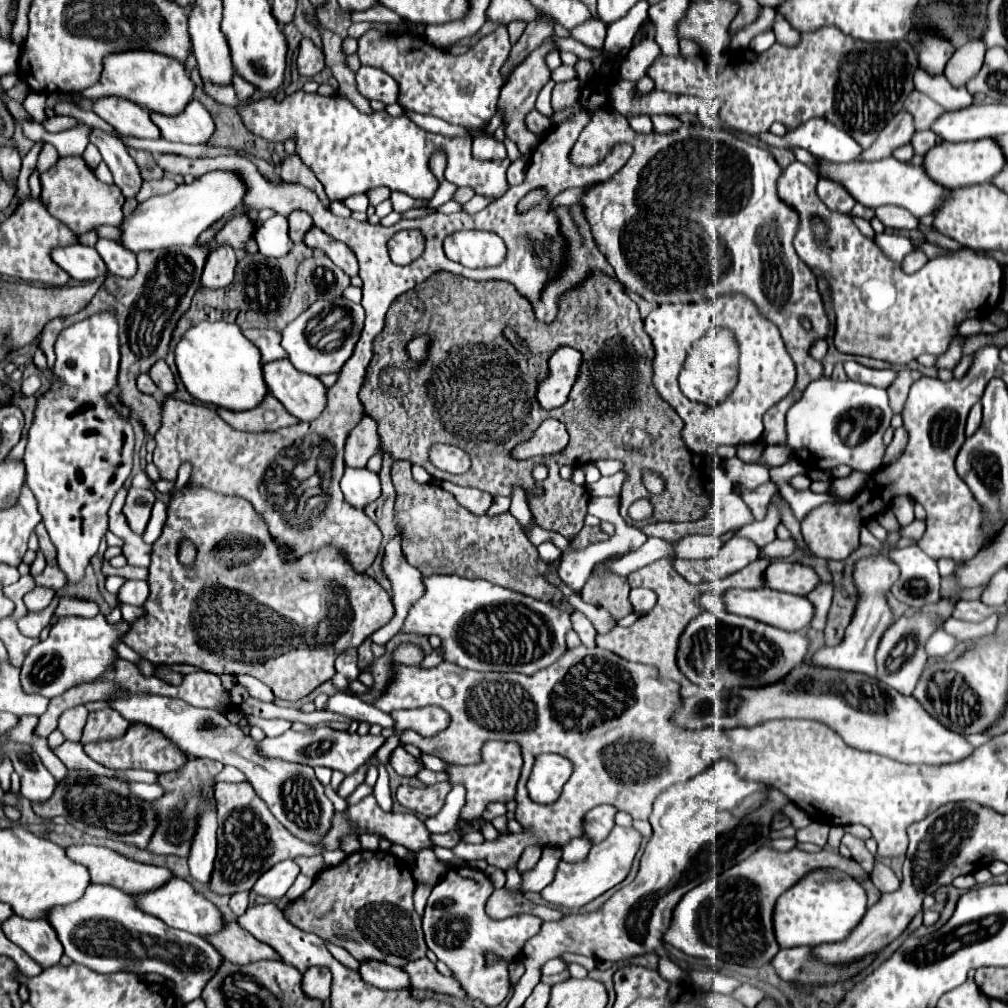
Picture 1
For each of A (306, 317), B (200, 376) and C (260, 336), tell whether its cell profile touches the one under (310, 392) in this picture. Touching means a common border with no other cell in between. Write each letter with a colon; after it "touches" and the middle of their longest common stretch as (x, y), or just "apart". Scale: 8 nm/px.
A: touches (299, 370)
B: touches (263, 378)
C: touches (274, 359)

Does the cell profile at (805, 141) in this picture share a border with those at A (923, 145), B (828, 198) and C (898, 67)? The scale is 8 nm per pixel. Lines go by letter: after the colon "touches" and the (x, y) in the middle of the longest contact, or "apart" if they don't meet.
A: apart
B: apart
C: touches (833, 125)

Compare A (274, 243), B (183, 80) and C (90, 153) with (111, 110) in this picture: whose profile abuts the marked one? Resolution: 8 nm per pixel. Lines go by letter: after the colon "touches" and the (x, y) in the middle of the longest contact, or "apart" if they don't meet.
A: apart
B: touches (124, 98)
C: apart

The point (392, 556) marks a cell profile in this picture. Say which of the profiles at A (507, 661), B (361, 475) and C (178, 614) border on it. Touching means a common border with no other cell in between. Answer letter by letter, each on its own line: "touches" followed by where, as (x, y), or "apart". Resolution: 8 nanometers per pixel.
A: touches (413, 603)
B: apart
C: touches (387, 622)

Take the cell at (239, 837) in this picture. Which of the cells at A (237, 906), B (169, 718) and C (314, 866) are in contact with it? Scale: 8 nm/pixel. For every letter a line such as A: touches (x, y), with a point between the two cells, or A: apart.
A: touches (239, 891)
B: touches (283, 825)
C: touches (306, 855)

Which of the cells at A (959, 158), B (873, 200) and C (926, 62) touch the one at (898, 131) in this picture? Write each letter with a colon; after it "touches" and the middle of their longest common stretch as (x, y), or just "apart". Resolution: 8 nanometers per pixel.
A: apart
B: touches (874, 160)
C: apart

